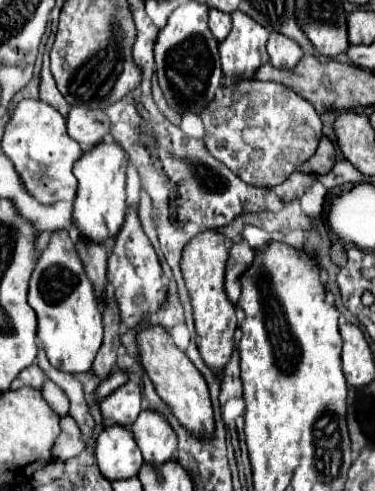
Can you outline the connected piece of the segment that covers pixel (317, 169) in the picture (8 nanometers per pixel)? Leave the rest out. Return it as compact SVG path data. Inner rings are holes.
M321 138L319 148L313 154L313 158L309 158L299 170L305 172L305 174L327 174L331 170L331 166L333 166L333 160L335 160L333 142L327 140L327 138Z

